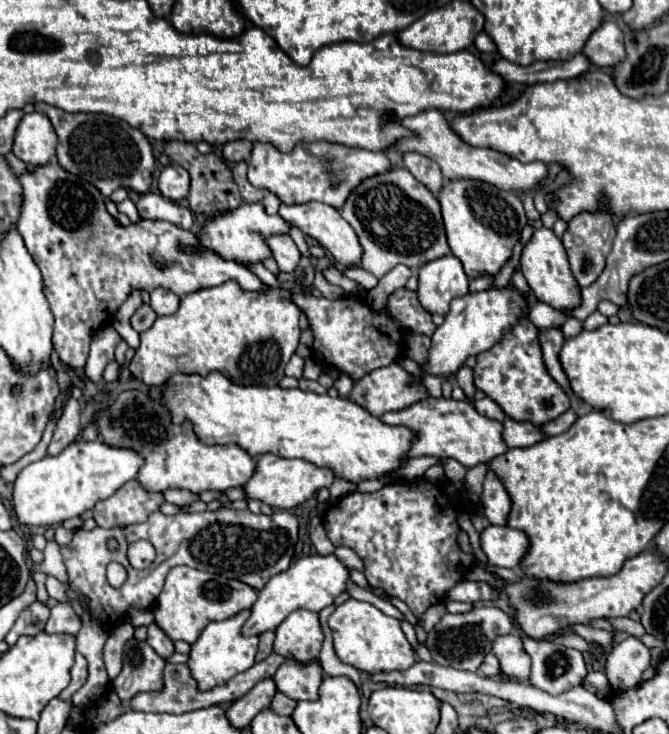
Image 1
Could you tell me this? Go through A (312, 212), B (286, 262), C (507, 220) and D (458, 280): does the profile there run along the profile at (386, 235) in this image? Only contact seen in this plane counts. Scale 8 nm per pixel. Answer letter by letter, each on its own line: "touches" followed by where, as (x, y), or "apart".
A: touches (354, 232)
B: apart
C: touches (443, 224)
D: touches (434, 260)

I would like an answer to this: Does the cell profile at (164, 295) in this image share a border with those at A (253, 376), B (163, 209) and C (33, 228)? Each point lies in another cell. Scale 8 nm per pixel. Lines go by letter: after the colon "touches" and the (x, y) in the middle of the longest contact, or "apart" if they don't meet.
A: touches (173, 312)
B: apart
C: touches (168, 290)

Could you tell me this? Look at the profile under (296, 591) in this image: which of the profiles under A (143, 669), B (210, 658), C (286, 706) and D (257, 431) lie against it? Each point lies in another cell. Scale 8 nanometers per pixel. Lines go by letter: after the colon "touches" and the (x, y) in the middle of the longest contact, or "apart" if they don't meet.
A: apart
B: touches (242, 627)
C: apart
D: apart

